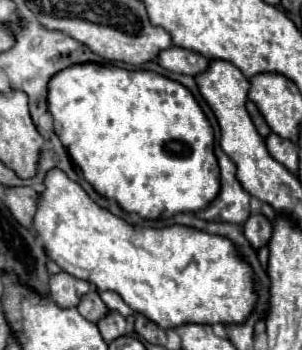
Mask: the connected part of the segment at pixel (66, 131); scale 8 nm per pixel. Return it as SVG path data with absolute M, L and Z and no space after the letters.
M78 63L62 69L62 73L56 73L48 83L48 111L54 119L54 133L60 137L62 145L66 147L72 163L80 171L80 175L104 197L114 199L120 203L120 207L128 213L138 213L144 219L158 219L158 217L172 217L180 211L198 211L204 209L216 195L218 195L218 161L214 157L214 133L212 127L202 111L202 107L196 103L194 95L178 81L172 81L164 75L158 75L154 71L128 71L116 65L98 65L98 63Z

